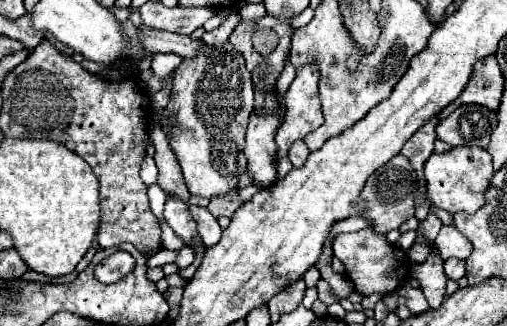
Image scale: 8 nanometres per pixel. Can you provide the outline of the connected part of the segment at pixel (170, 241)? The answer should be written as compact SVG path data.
M162 225L162 247L180 251L182 247L186 247L186 243L182 243L182 239L178 239L178 235L174 235L174 231L168 225Z

